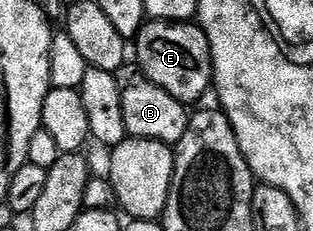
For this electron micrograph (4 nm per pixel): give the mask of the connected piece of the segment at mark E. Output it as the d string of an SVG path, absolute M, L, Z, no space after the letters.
M147 21L142 24L142 32L136 40L138 46L138 63L143 75L151 79L164 93L172 93L176 101L193 105L207 90L211 90L214 82L214 63L210 60L210 42L201 26L190 21Z

